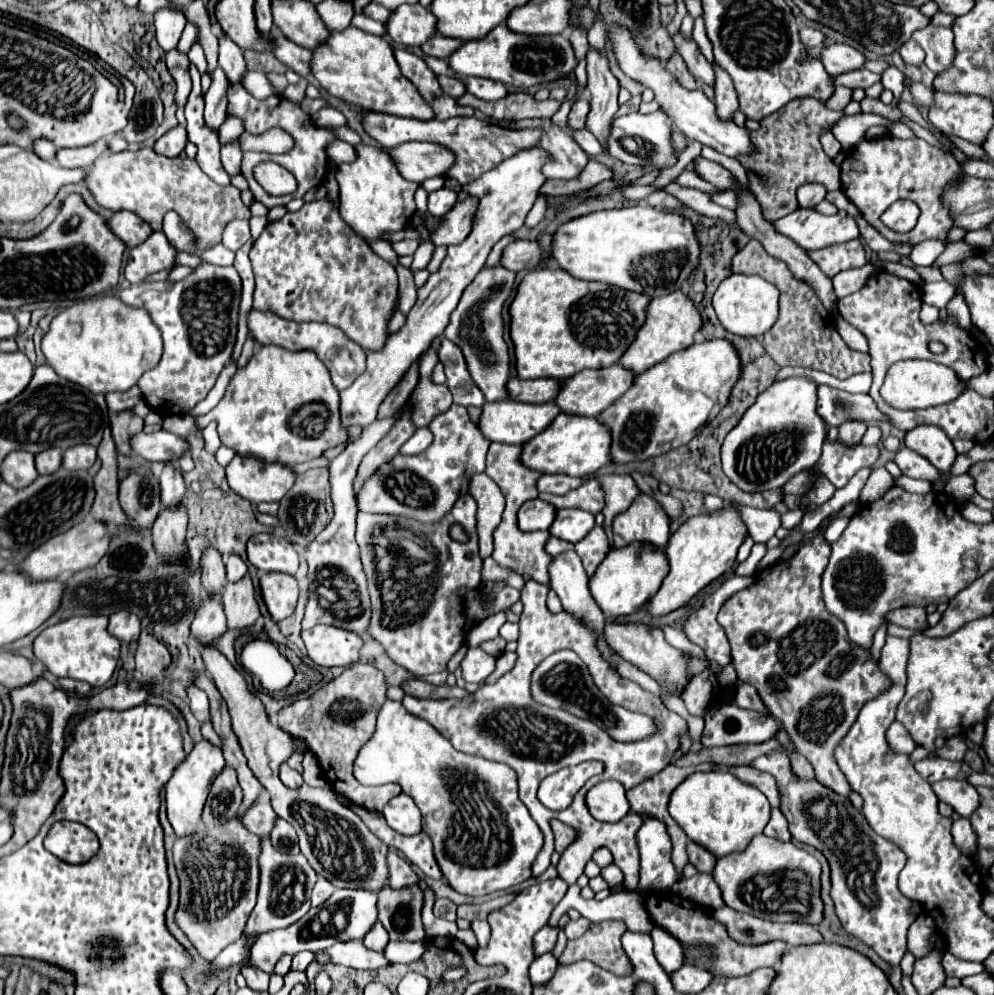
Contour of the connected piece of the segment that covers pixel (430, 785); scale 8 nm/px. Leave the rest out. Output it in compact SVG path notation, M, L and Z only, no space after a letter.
M386 701L382 705L374 737L370 737L370 743L360 749L354 761L354 775L362 785L372 787L398 783L402 787L402 793L410 795L416 801L418 809L422 811L422 831L428 833L428 837L432 839L438 867L442 869L444 879L456 893L480 897L486 893L508 889L532 877L530 867L538 851L542 849L542 831L518 799L516 773L504 763L494 763L476 755L454 751L448 739L444 739L428 721L408 713L400 701Z

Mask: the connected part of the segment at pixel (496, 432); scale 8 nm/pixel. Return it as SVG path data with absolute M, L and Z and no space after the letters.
M498 401L486 403L480 417L480 429L490 441L522 445L534 435L542 433L560 413L558 405L542 403L516 403L516 401Z

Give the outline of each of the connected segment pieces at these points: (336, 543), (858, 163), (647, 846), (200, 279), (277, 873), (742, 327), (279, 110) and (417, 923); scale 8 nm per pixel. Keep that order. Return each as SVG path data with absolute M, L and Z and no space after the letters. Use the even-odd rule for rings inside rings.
M382 419L370 423L358 439L350 441L346 449L332 459L330 463L330 493L332 493L332 505L334 505L334 517L326 525L326 529L304 549L304 559L308 563L308 577L312 583L306 615L302 621L302 629L312 629L314 625L326 623L342 629L352 629L358 635L366 637L366 627L370 621L370 597L366 587L366 575L362 571L360 563L360 549L354 539L356 531L356 499L354 499L354 477L358 473L358 465L362 457L380 441L392 427L392 419Z
M884 135L878 139L862 139L852 147L840 165L840 183L844 195L856 205L862 217L888 241L918 245L926 239L936 239L948 243L948 231L954 227L948 205L942 201L942 193L958 181L962 175L960 163L952 153L946 153L924 139L910 137L898 139ZM898 199L910 199L920 207L920 219L910 233L894 233L880 221L880 215Z
M646 819L638 831L640 847L640 883L638 893L668 891L682 875L676 871L670 853L672 843L666 827L656 819Z
M200 265L184 281L130 285L120 293L126 305L148 309L164 337L164 355L160 363L138 381L144 401L152 411L162 417L184 415L214 387L236 343L240 291L242 285L234 267Z
M260 837L262 841L262 853L260 853L260 885L258 885L258 903L248 919L246 933L256 935L264 931L272 931L278 927L288 927L296 923L300 917L304 917L310 909L310 897L308 887L314 887L316 883L316 871L310 867L306 857L302 853L288 855L278 853L270 837Z
M730 275L714 293L714 309L726 331L756 337L766 333L778 319L778 289L756 275Z
M230 85L230 89L228 89L228 113L230 113L230 115L236 115L236 117L242 117L244 123L246 123L246 131L252 133L252 135L262 135L264 131L268 131L268 129L272 129L272 127L280 127L280 129L284 129L288 135L294 137L294 147L292 147L288 153L282 153L282 155L254 153L254 151L244 153L242 173L244 173L244 177L248 179L250 191L254 193L254 199L256 199L256 201L260 201L262 205L266 205L268 209L272 209L272 207L278 207L278 205L286 205L288 201L292 201L292 199L296 199L296 197L302 197L308 189L318 187L318 185L322 183L324 171L326 171L326 165L324 165L324 163L328 161L328 157L326 157L326 145L328 145L330 141L334 141L336 137L334 137L330 131L326 131L326 129L314 127L314 125L312 125L312 119L300 109L300 105L296 105L296 103L284 99L284 97L276 97L276 95L270 97L270 99L266 99L266 101L258 101L258 99L252 97L242 85ZM262 161L274 161L274 163L286 167L286 169L296 177L298 189L296 189L294 193L290 193L290 195L284 195L284 197L268 195L268 193L254 181L254 177L252 177L254 167L256 167L258 163L262 163Z
M384 885L378 891L378 919L386 927L390 939L422 941L422 889L408 885L406 889L390 889Z

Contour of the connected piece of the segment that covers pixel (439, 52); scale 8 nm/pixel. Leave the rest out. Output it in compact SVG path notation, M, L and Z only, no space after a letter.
M436 33L430 41L426 41L420 51L424 55L432 55L432 57L438 57L438 59L448 59L450 53L454 53L454 49L460 49L464 43L460 39L450 39L450 37L444 37L440 33Z

